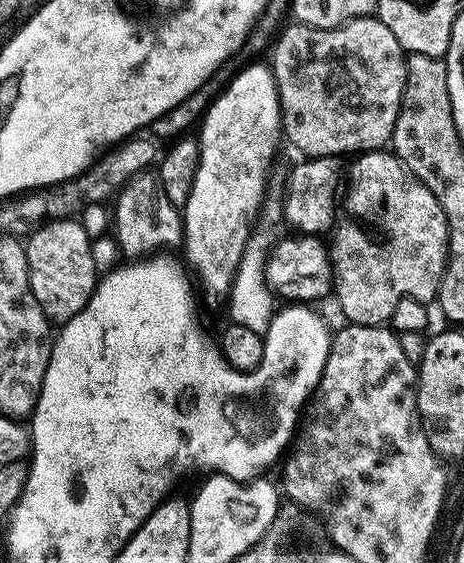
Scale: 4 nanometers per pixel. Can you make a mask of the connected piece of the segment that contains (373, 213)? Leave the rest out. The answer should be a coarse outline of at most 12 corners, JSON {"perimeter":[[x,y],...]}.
{"perimeter":[[390,150],[349,167],[329,243],[348,324],[431,301],[437,197]]}

